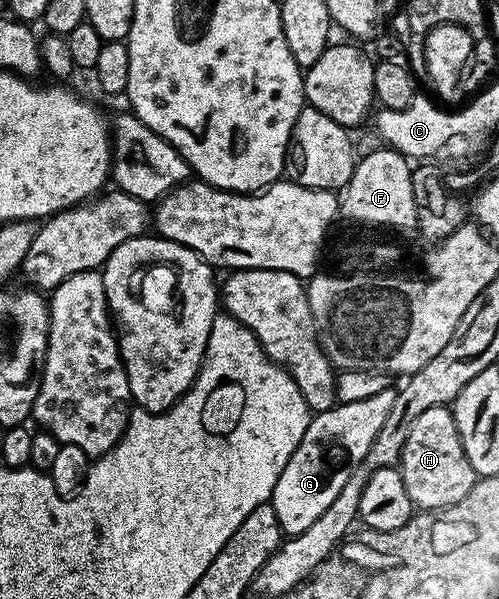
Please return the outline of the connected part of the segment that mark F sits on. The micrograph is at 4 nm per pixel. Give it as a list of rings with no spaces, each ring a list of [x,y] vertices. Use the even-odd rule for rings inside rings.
[[[380,146],[368,156],[359,156],[347,187],[341,192],[339,211],[342,219],[356,220],[359,224],[380,224],[383,228],[414,229],[417,225],[417,206],[413,202],[411,170],[412,165],[409,163],[408,157],[402,156],[394,148]]]

